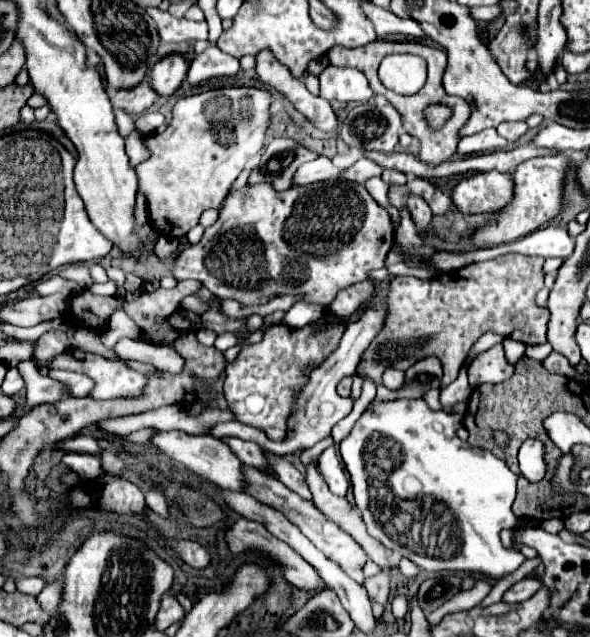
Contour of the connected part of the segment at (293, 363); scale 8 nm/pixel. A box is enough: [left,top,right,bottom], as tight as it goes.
[225,321,345,441]

